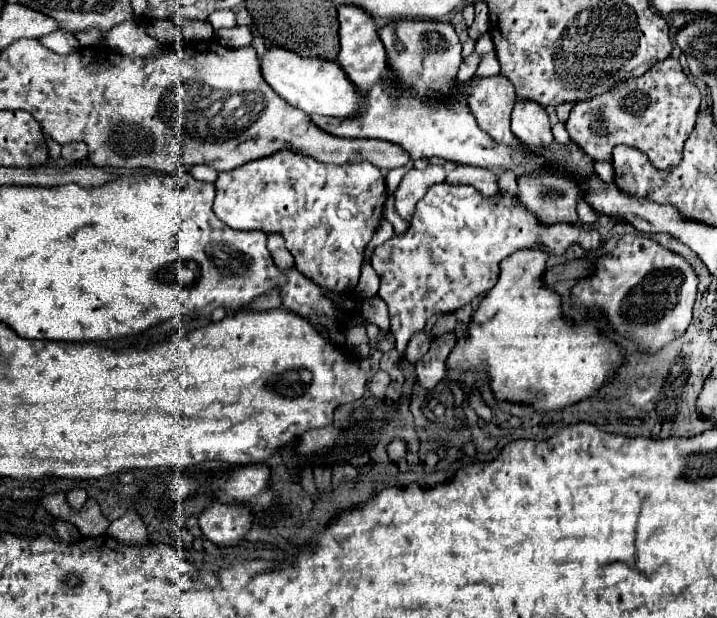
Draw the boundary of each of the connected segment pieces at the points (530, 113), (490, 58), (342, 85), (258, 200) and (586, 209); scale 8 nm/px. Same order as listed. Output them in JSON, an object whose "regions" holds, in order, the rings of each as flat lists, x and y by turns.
{"regions":[[[518,100,512,108,512,132,532,146,548,146,552,142,552,130,544,106,534,100]],[[490,50,482,56,482,62,474,74,474,78,480,78,480,76,496,76,500,72,500,64,498,64,498,58,496,58,496,52]],[[272,48,262,56,262,74,272,90,288,100,294,108,304,110,306,114,324,114,324,116,356,116,366,110,366,100,356,92,352,82,348,82,344,70,338,62,326,62,318,58,302,58,294,52]],[[284,150,268,158,248,162,238,170,220,172,214,186,214,214,230,228,261,230,266,234,276,232,286,240,286,248,296,258,296,270,300,270,314,284,336,292,348,292,356,288,364,260,364,248,380,226,384,202,388,198,384,176,376,166,372,166,370,162,332,166]],[[580,202,578,204,578,218,580,218,580,222,582,224,586,224,586,226,592,226,594,222,598,222,598,216,596,216,596,212,586,204,586,202]]]}

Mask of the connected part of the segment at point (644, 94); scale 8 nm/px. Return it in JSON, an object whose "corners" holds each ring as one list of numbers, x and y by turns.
{"corners":[[666,58,632,82,620,82,596,98,576,102,568,118,568,134,592,160,610,160,612,148,626,144,644,152,656,168,668,170,682,158,682,146,694,130,698,108,698,88,682,72,678,60]]}

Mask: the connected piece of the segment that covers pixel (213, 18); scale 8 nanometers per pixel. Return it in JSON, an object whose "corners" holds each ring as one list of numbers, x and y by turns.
{"corners":[[216,10,216,12,210,14,208,22,216,30,220,30,220,28,232,28,232,26,236,26,236,14,232,10]]}

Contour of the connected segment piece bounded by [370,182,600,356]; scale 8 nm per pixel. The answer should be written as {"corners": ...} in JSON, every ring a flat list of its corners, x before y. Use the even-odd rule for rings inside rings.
{"corners":[[440,182,440,184,430,186,428,192,426,192,426,196,416,204,416,212,414,212,414,216,412,216,412,220,410,220,408,230,406,230,402,236,392,236,388,242,384,242,382,246,378,246,378,248,374,250,374,254,372,254,372,260,370,260,372,268,376,270,376,274,378,274,378,278,380,278,378,296,388,304,388,312,390,312,390,334,394,334,394,338,396,338,396,350,398,350,398,354,400,354,400,356,404,354,410,336,412,336,414,332,418,332,418,330,424,330,424,326,428,324,428,320,430,320,432,316,440,316,440,314,454,312,454,310,462,308,464,304,470,304,476,296,484,296,484,294,496,284,496,280,498,280,498,272,500,272,498,264,500,264,504,258,508,258,510,254,514,254,516,250,532,248,532,250,542,250,542,252,552,254,552,256,562,256,562,254,566,254,566,250,568,250,570,246,574,246,574,244,580,244,580,246,582,246,584,250,588,250,588,252,590,252,590,250,596,250,596,248,600,246,600,234,598,234,596,230,592,230,592,228,578,228,578,226,568,224,568,222,558,222,558,224,550,224,550,226,548,226,548,224,540,222,516,196,506,194,506,192,498,192,498,194,494,194,494,196,488,198,488,196,482,196,474,186,448,184,448,182]]}

